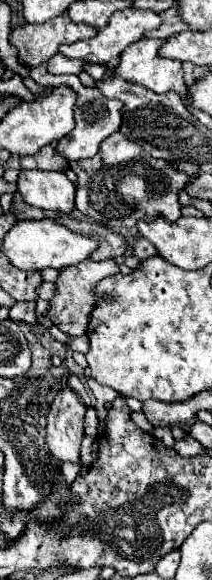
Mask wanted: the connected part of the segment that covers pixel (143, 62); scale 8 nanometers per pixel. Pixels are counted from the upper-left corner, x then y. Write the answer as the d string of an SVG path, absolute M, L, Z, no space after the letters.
M142 39L138 45L130 45L120 57L116 75L132 83L144 85L154 93L176 91L186 101L186 81L182 63L174 59L158 57L158 49L164 45L162 39Z

